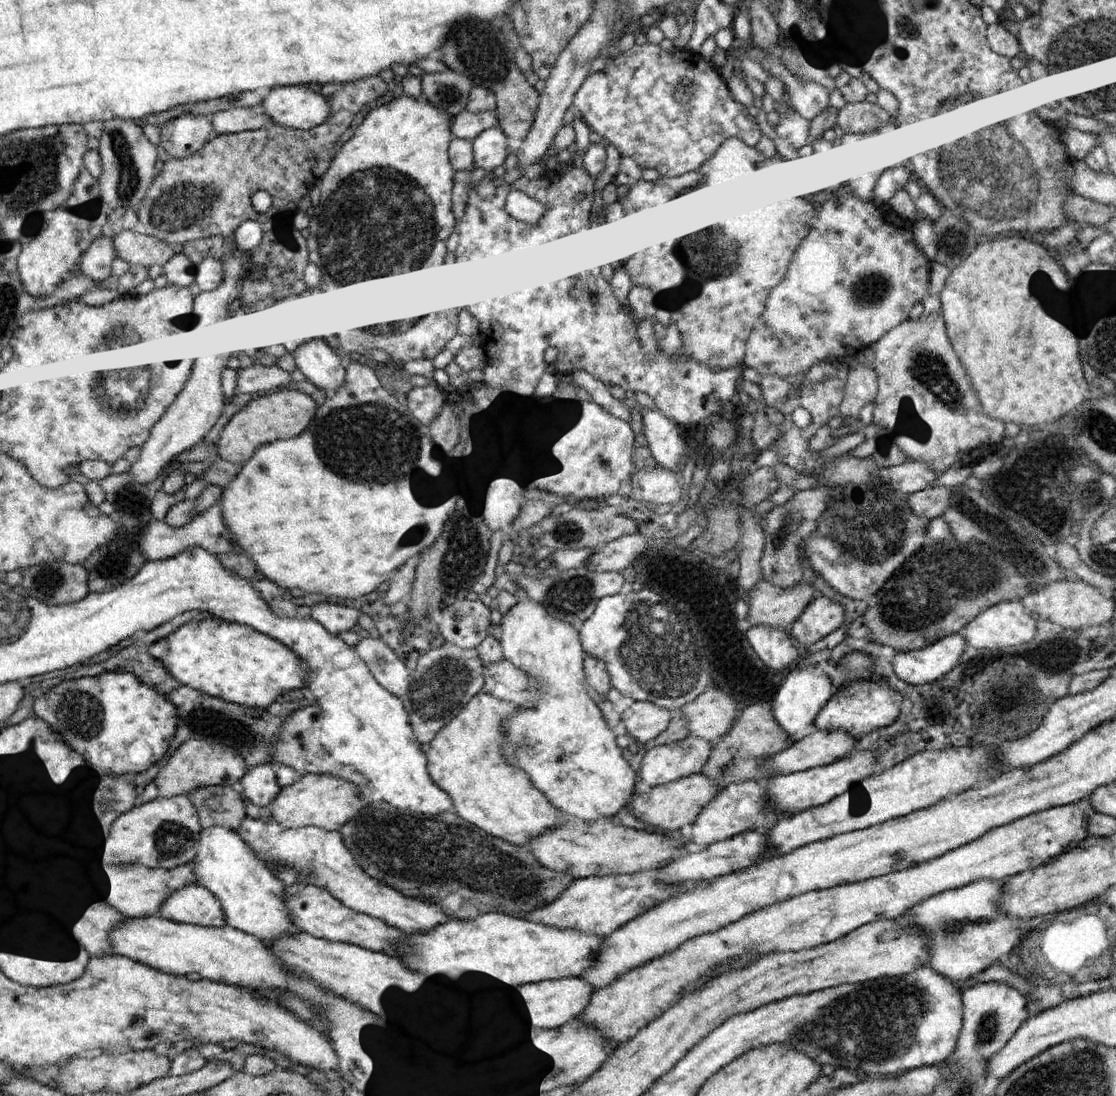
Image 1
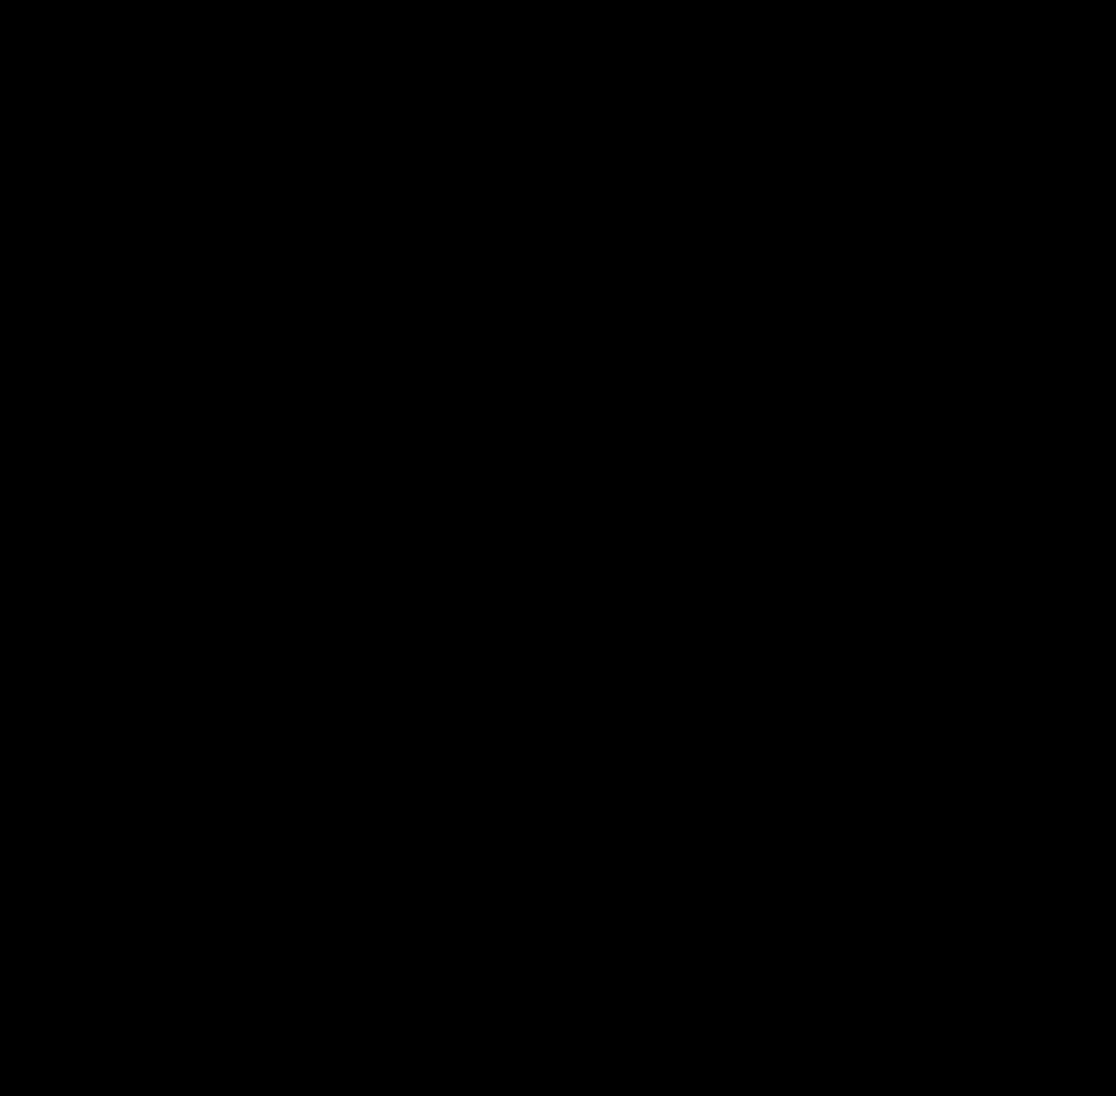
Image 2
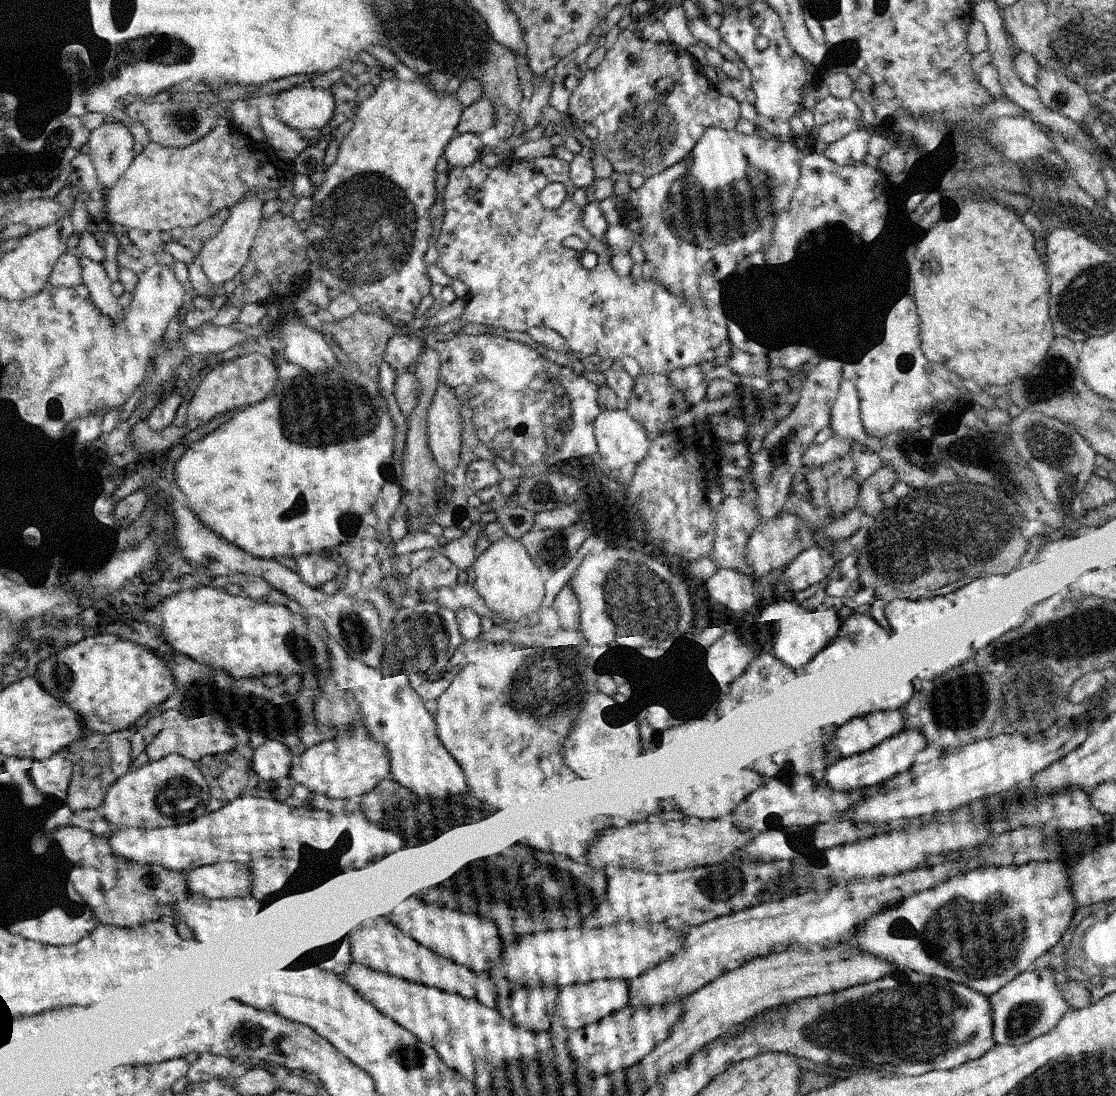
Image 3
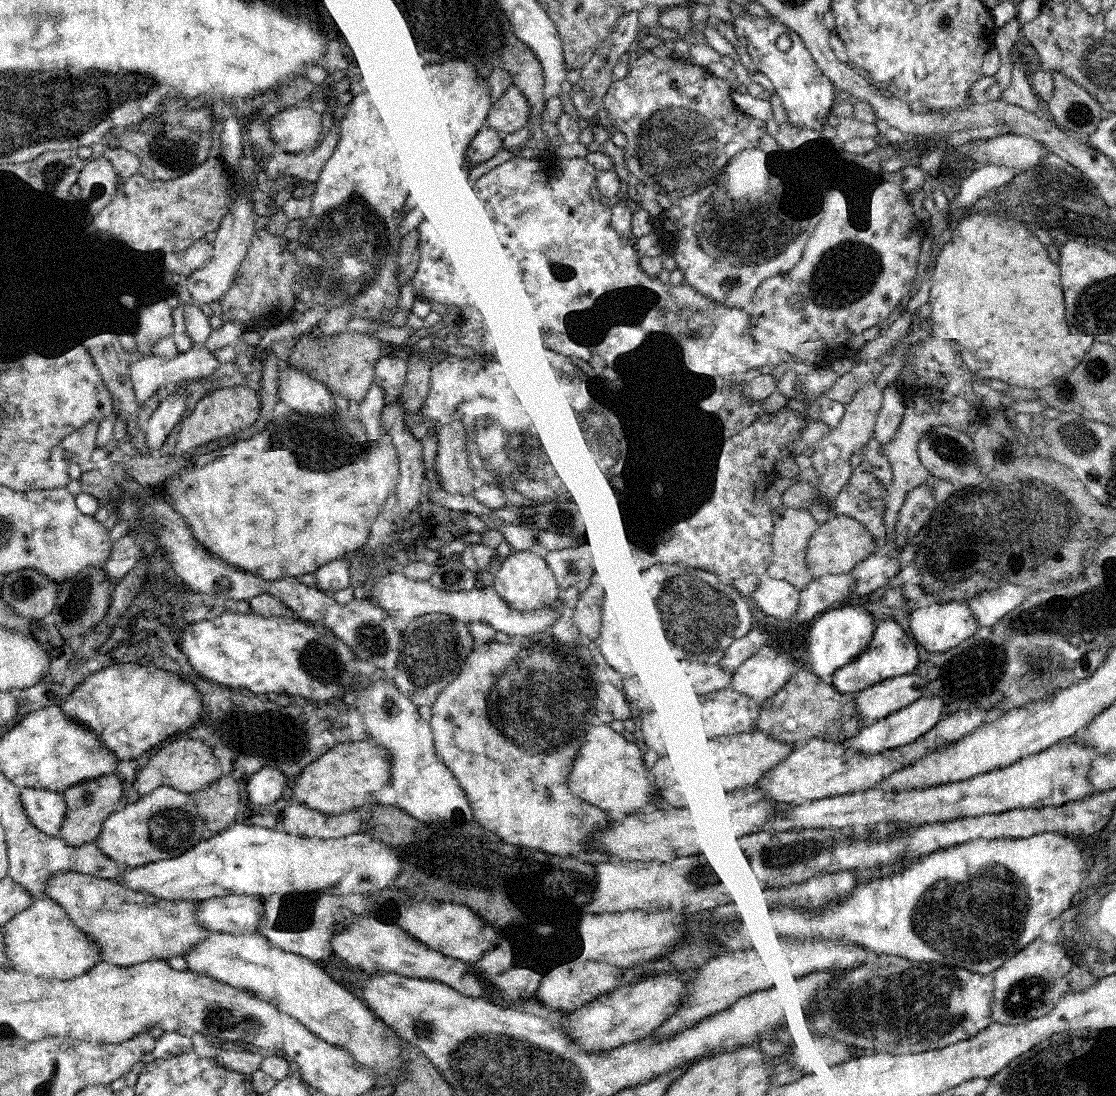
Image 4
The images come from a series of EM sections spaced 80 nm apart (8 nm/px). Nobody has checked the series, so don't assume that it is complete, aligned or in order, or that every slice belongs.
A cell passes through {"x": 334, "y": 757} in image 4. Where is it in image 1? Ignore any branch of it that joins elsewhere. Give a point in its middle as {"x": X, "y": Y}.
{"x": 316, "y": 800}

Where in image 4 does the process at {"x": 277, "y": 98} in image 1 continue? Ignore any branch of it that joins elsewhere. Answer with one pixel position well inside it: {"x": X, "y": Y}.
{"x": 295, "y": 129}

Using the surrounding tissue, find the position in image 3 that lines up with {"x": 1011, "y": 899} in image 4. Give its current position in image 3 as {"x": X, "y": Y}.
{"x": 1015, "y": 919}

